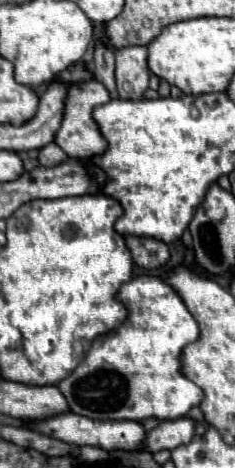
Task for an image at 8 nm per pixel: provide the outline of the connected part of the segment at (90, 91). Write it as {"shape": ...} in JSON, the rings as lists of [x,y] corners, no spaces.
{"shape":[[[89,80],[89,82],[81,82],[81,84],[73,84],[69,86],[67,98],[65,98],[65,110],[63,110],[63,120],[61,120],[61,128],[55,134],[55,144],[71,158],[91,158],[95,154],[101,154],[107,148],[107,142],[103,140],[95,120],[91,118],[91,110],[95,106],[101,106],[105,102],[109,102],[109,94],[105,90],[103,84],[99,84],[97,80]]]}

